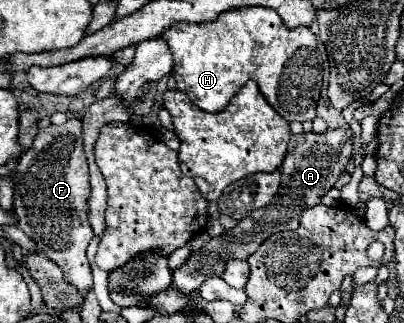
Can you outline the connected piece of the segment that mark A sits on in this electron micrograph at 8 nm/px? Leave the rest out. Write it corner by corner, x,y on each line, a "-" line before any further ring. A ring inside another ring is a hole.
349,125
325,133
291,135
287,157
281,165
281,173
287,173
287,177
281,177
279,195
273,197
273,201
267,207
239,221
237,227
229,229
223,237
213,237
209,243
201,247
199,253
191,253
187,263
173,273
175,287
189,295
197,291
197,285
203,283
205,277
221,275
221,269
225,269
225,259
247,259
253,251
257,251
265,237
271,237
273,233
293,231
299,225
299,215
305,209
319,205
321,197
337,183
339,175
345,171
353,155
353,143
355,139

